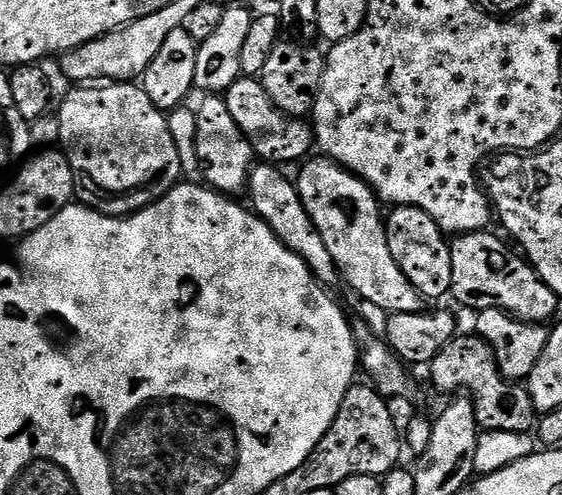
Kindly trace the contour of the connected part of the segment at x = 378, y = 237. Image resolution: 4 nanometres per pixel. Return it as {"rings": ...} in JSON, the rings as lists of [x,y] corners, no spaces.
{"rings":[[[312,156],[302,162],[301,168],[303,170],[297,176],[301,203],[305,203],[305,211],[309,211],[317,231],[321,231],[321,239],[325,239],[325,247],[329,247],[329,255],[333,255],[333,263],[339,268],[340,278],[345,285],[347,281],[348,287],[356,293],[356,298],[359,301],[368,300],[388,314],[424,312],[423,294],[413,287],[413,283],[409,283],[409,279],[405,279],[405,271],[401,271],[401,267],[393,263],[393,255],[389,255],[385,217],[382,212],[379,214],[381,202],[374,191],[358,175],[344,169],[330,157]]]}

